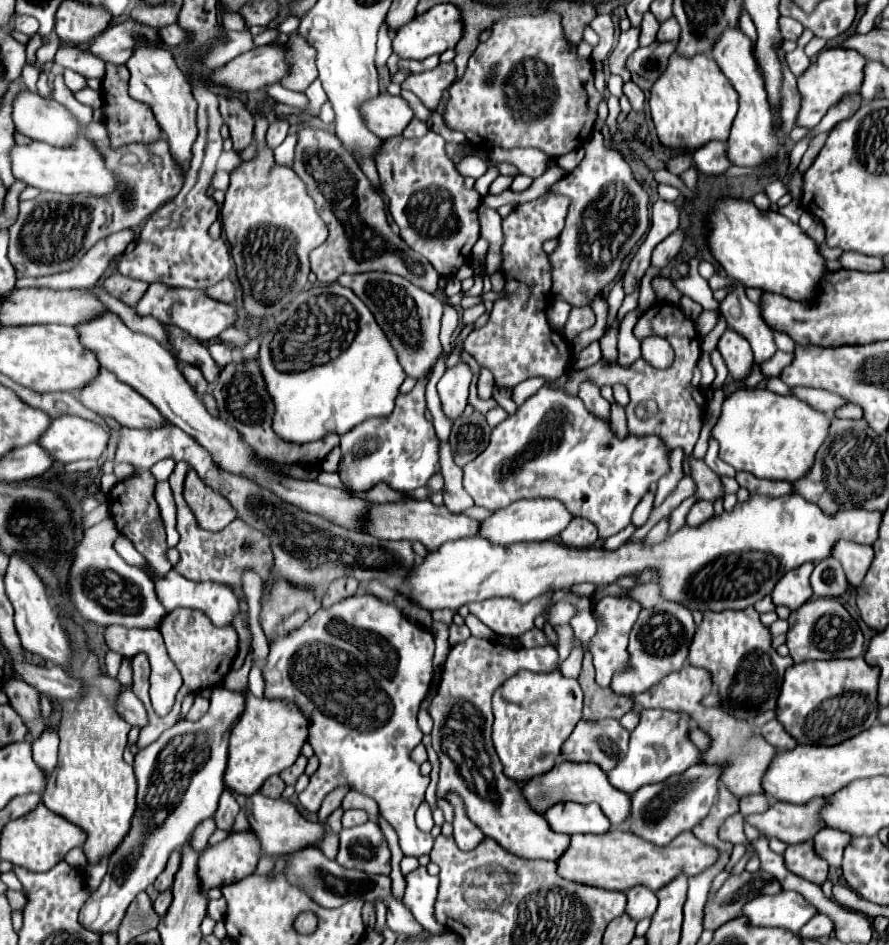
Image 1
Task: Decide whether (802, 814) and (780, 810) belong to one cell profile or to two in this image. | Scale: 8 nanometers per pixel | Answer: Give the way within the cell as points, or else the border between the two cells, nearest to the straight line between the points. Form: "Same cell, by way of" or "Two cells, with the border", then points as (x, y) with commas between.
Same cell, by way of (791, 810)

